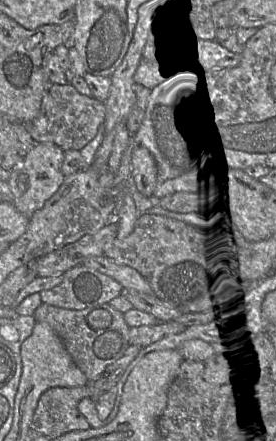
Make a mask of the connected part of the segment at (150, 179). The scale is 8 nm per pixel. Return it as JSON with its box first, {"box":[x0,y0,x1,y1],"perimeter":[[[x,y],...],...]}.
{"box":[131,145,157,198],"perimeter":[[[136,145],[132,153],[131,177],[137,190],[146,198],[154,194],[157,182],[157,166],[151,152]]]}

